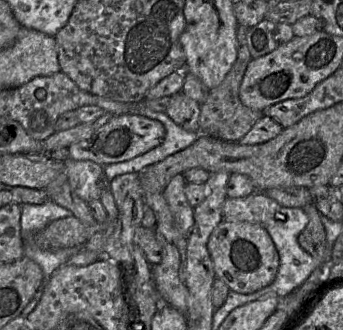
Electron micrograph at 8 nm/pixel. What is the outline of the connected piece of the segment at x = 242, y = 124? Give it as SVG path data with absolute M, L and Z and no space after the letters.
M238 24L236 32L237 58L222 83L211 89L206 100L201 104L198 121L198 131L201 135L226 142L238 142L264 116L262 111L253 110L243 105L239 98L239 88L243 76L249 62L253 59L247 47L246 35L248 30L248 27Z

